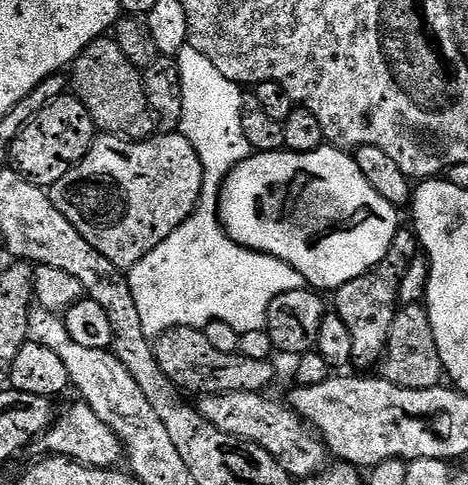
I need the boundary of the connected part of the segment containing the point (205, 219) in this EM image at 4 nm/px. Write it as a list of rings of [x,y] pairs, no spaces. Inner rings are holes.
[[[191,47],[183,48],[175,58],[180,68],[180,82],[182,83],[182,119],[179,132],[192,144],[196,158],[200,160],[200,170],[204,172],[204,182],[200,188],[200,201],[196,209],[187,217],[166,240],[158,243],[150,255],[127,270],[128,287],[132,292],[134,307],[138,309],[138,319],[142,321],[145,333],[159,335],[167,329],[177,329],[183,325],[203,327],[212,321],[230,323],[239,333],[264,329],[264,319],[268,314],[270,303],[278,299],[286,291],[294,291],[305,284],[304,277],[294,271],[285,261],[277,257],[267,257],[264,253],[256,253],[252,249],[234,243],[224,231],[224,226],[218,216],[220,212],[220,189],[225,179],[247,157],[252,156],[253,149],[242,131],[242,119],[246,112],[241,86],[234,84],[202,51]]]

